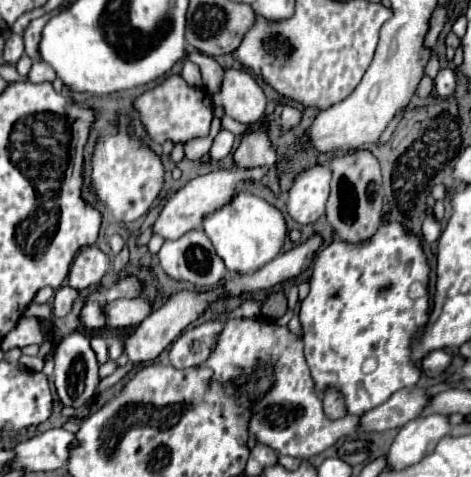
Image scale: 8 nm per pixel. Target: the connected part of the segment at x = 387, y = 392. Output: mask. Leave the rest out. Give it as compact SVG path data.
M384 221L376 235L362 245L334 239L318 253L310 293L302 301L298 315L304 333L306 363L320 395L326 387L334 387L346 397L348 413L362 415L388 401L396 391L416 387L422 373L410 359L410 339L422 333L428 321L428 275L430 267L418 237L406 233L396 221Z

